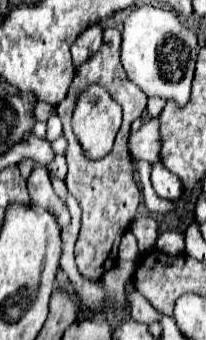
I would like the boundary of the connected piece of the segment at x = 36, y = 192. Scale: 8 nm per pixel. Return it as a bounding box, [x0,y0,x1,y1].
[28,164,70,228]

